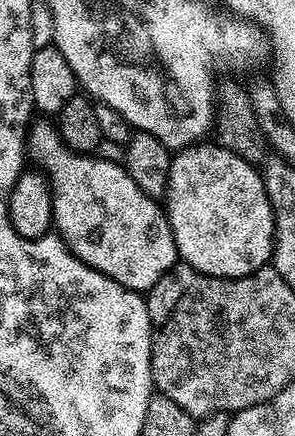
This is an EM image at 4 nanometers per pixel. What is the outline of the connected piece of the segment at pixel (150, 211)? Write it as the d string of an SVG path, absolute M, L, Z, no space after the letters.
M38 120L29 126L26 134L26 152L29 160L39 165L35 166L50 182L53 232L62 238L62 242L70 248L72 255L76 255L76 259L108 275L108 279L116 279L116 283L145 294L153 285L160 283L162 276L180 261L176 239L172 235L165 208L155 198L144 195L140 187L136 187L136 179L128 175L125 164L89 153L72 151L63 143L62 136L58 134L57 124L53 120Z

